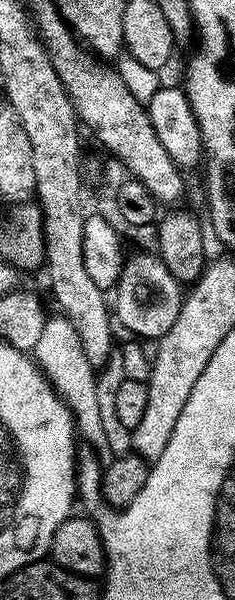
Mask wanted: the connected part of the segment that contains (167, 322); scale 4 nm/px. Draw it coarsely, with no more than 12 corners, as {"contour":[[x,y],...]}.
{"contour":[[154,252],[128,256],[113,290],[118,324],[152,339],[176,323],[181,283]]}

